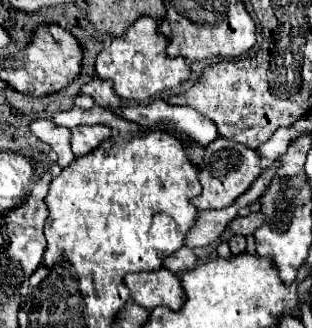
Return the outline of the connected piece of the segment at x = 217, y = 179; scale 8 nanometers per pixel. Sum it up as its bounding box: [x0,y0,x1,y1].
[192,136,262,210]

